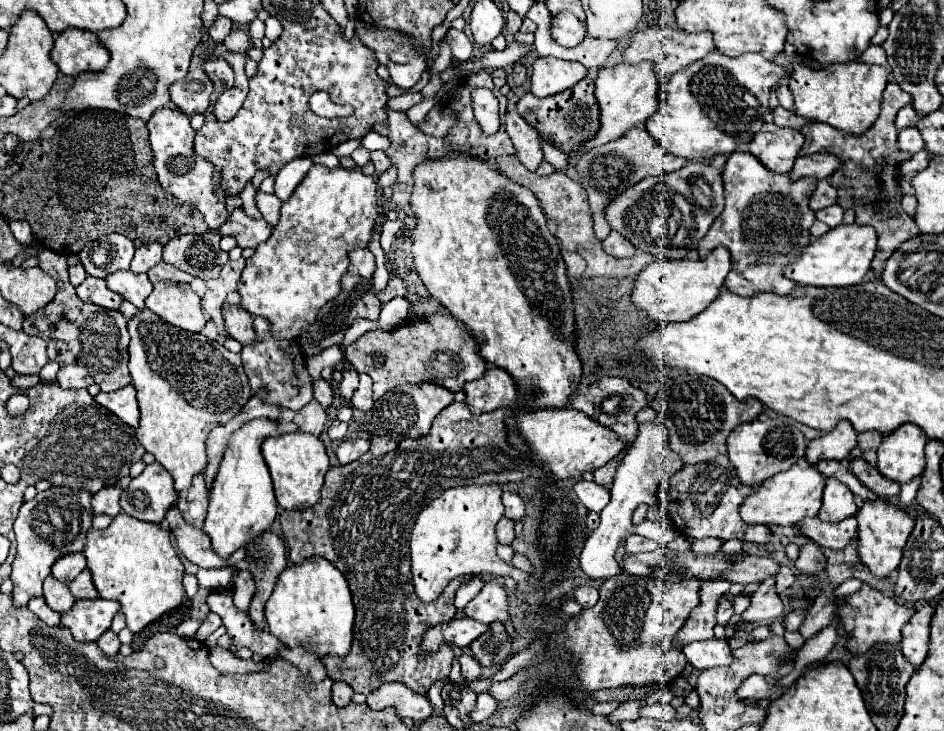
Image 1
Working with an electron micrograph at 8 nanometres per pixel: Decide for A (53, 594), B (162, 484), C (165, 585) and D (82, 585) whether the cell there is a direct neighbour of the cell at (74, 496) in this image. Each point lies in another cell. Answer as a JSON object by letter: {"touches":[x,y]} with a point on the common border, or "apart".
{"A":{"touches":[42,584]},"B":"apart","C":{"touches":[85,537]},"D":"apart"}

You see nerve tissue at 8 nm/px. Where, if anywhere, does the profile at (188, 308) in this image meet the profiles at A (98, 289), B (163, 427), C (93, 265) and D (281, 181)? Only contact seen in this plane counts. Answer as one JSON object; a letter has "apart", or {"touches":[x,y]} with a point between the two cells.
{"A":"apart","B":{"touches":[170,323]},"C":"apart","D":"apart"}

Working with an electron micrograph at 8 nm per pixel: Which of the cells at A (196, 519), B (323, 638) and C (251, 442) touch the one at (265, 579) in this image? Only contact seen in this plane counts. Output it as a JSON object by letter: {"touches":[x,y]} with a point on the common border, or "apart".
{"A":"apart","B":{"touches":[270,596]},"C":{"touches":[256,535]}}

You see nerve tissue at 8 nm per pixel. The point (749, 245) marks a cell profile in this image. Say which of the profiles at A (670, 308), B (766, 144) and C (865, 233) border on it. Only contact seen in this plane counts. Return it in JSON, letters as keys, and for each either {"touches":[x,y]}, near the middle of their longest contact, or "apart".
{"A":{"touches":[729,258]},"B":{"touches":[764,166]},"C":{"touches":[791,261]}}

